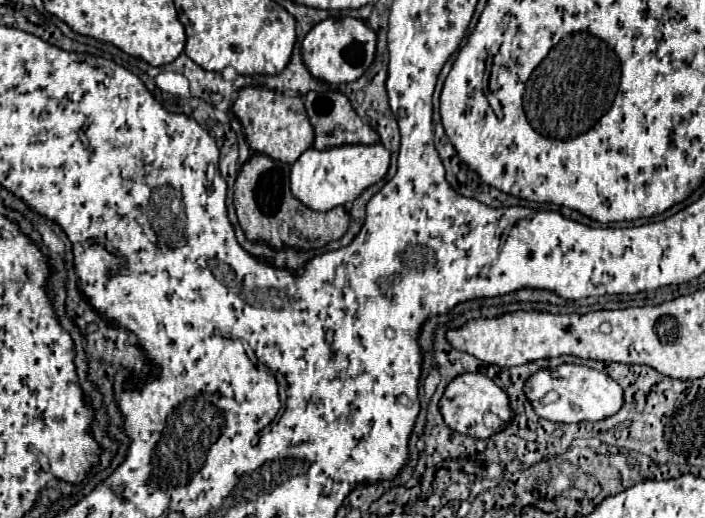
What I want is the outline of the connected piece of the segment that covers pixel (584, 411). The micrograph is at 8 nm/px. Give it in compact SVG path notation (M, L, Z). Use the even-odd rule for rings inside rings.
M563 364L553 370L537 372L535 376L531 376L531 380L527 380L525 392L527 392L527 398L533 404L535 412L541 418L551 420L551 422L565 422L565 424L599 422L609 416L615 416L625 404L623 390L611 376L607 376L605 372L593 370L589 366L575 366L575 364ZM549 392L555 392L557 400L543 404L543 398Z

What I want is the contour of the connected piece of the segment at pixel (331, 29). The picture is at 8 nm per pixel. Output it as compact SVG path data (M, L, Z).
M327 18L319 24L315 24L309 34L303 40L303 62L311 76L317 80L329 82L329 84L347 84L351 80L357 80L373 62L375 56L375 32L357 18L341 18L333 20Z

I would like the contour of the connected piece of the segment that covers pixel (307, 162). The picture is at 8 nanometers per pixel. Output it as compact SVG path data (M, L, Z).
M351 144L331 150L309 148L291 166L291 192L307 208L317 212L329 212L337 206L353 202L365 188L383 180L389 170L389 150L383 144Z

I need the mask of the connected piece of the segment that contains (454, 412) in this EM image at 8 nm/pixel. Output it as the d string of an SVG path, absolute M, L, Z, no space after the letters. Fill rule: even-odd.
M463 374L463 376L457 376L445 390L441 402L441 414L445 418L445 424L459 432L459 434L465 434L465 436L471 436L471 438L479 438L479 440L485 440L485 438L491 438L495 432L493 430L485 430L485 424L483 424L483 416L485 412L491 412L495 414L501 422L503 422L503 428L509 428L511 422L513 422L513 408L509 404L509 398L507 394L487 376L483 374Z

